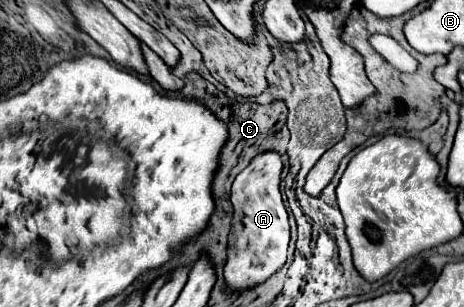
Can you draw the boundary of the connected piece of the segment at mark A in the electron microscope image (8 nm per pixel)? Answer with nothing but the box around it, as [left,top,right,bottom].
[225,151,289,291]

